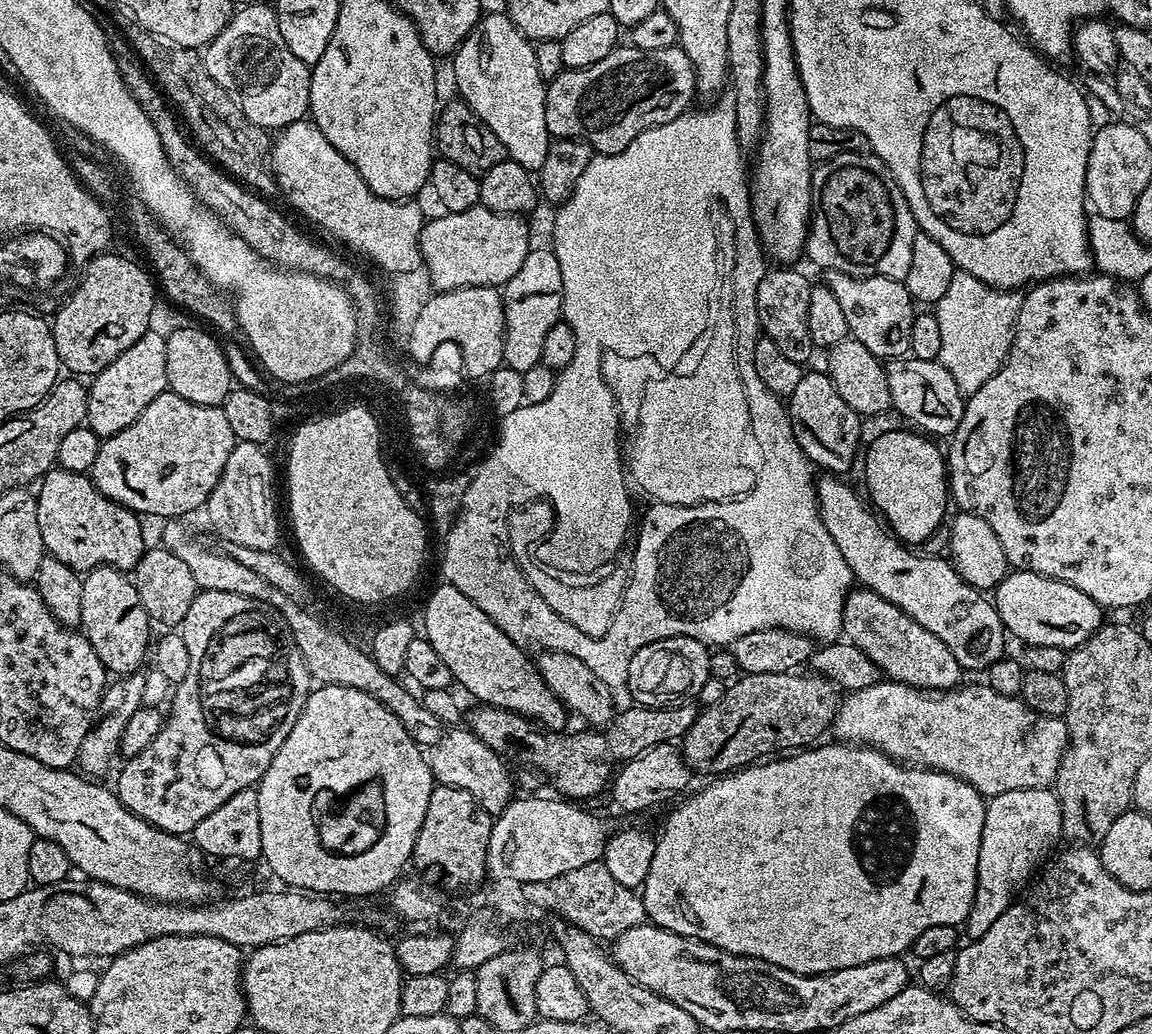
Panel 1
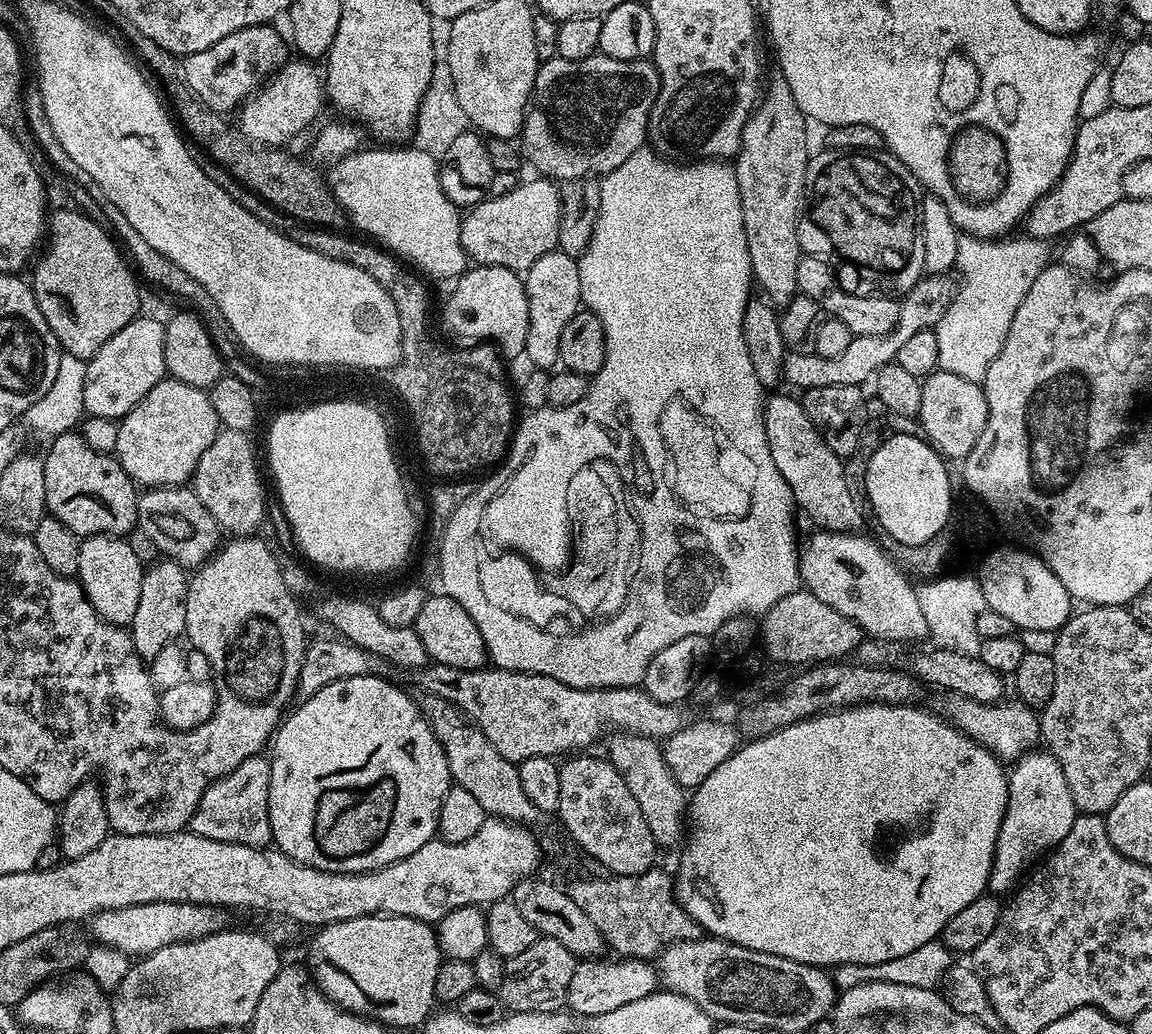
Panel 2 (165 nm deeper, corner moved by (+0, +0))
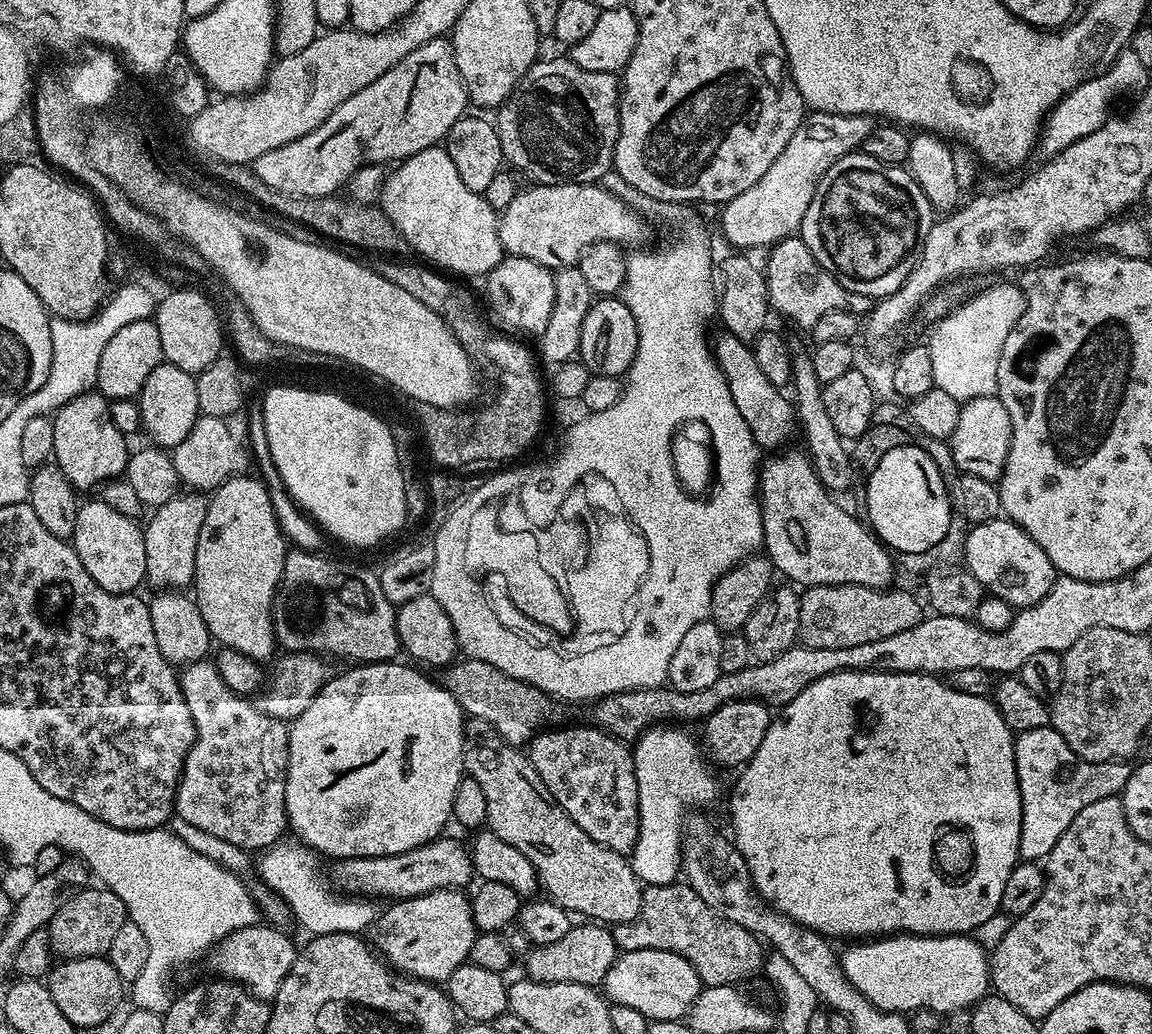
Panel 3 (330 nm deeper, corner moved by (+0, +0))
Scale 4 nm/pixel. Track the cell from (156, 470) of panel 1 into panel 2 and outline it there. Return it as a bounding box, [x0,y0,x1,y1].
[116,378,222,489]

